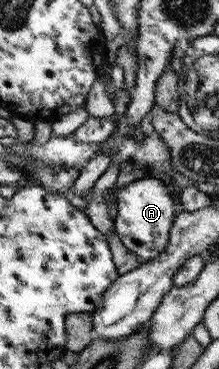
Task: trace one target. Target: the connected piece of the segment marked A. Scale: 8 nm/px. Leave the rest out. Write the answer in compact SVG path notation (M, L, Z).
M149 175L120 188L117 193L117 213L113 226L120 242L137 258L139 264L156 258L166 246L169 230L176 215L172 193L173 184L164 184Z

